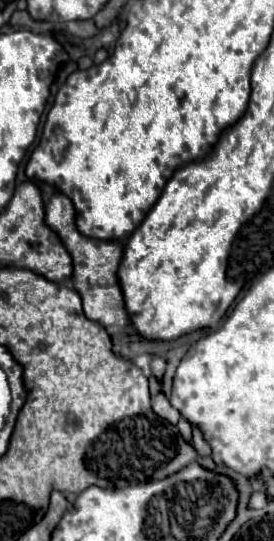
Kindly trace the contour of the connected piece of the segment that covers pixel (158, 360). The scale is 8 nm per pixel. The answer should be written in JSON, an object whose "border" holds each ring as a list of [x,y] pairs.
{"border":[[[151,357],[151,375],[153,375],[157,381],[163,379],[165,367],[167,367],[167,359],[163,359],[163,357]]]}

